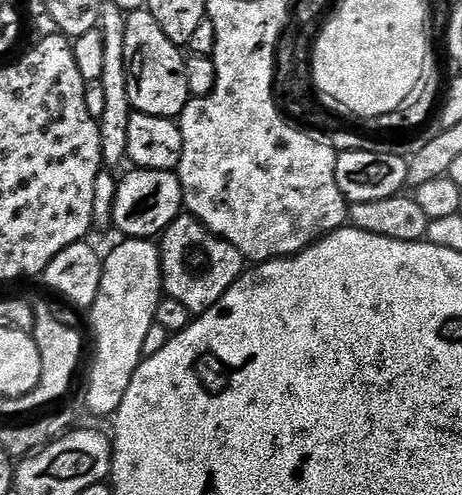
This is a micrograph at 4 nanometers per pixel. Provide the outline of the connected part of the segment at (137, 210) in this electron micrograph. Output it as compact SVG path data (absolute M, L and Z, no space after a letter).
M138 169L130 171L118 185L118 194L114 197L114 225L126 239L154 239L166 232L173 221L183 212L182 184L174 171L156 171L155 169Z

